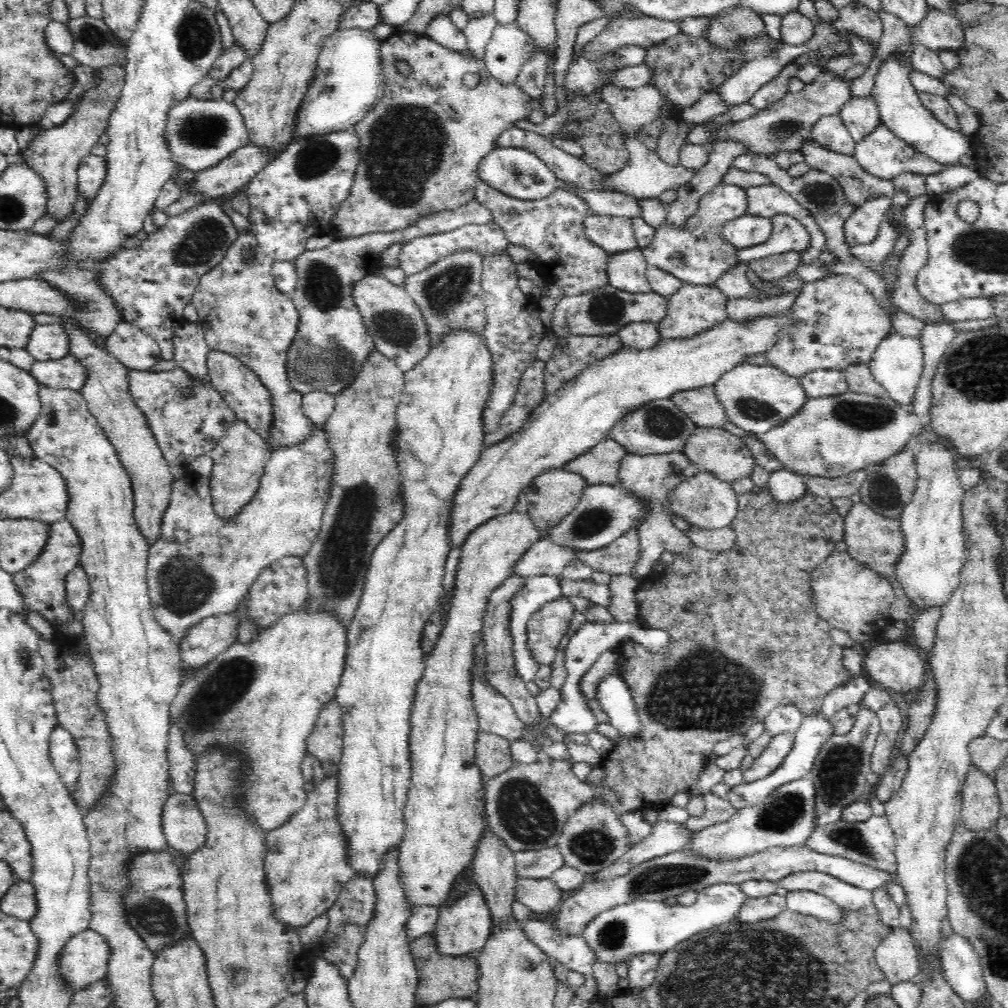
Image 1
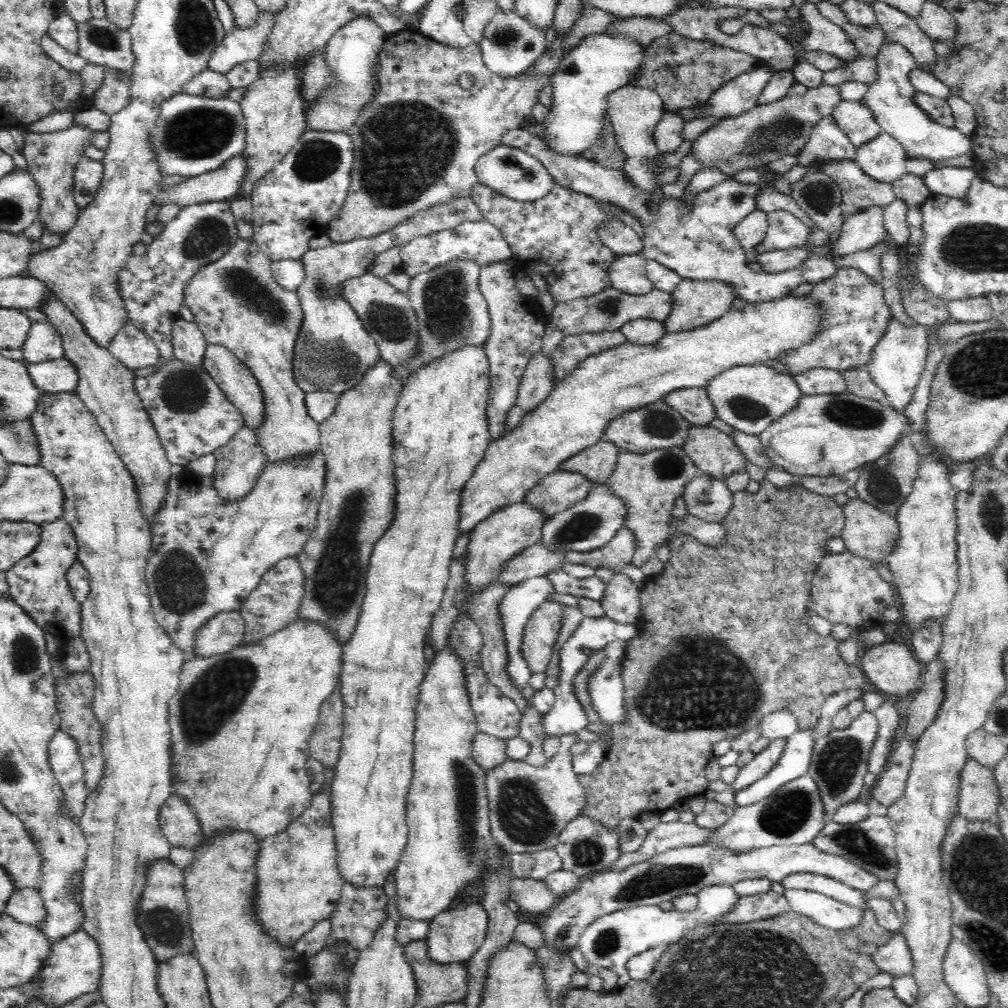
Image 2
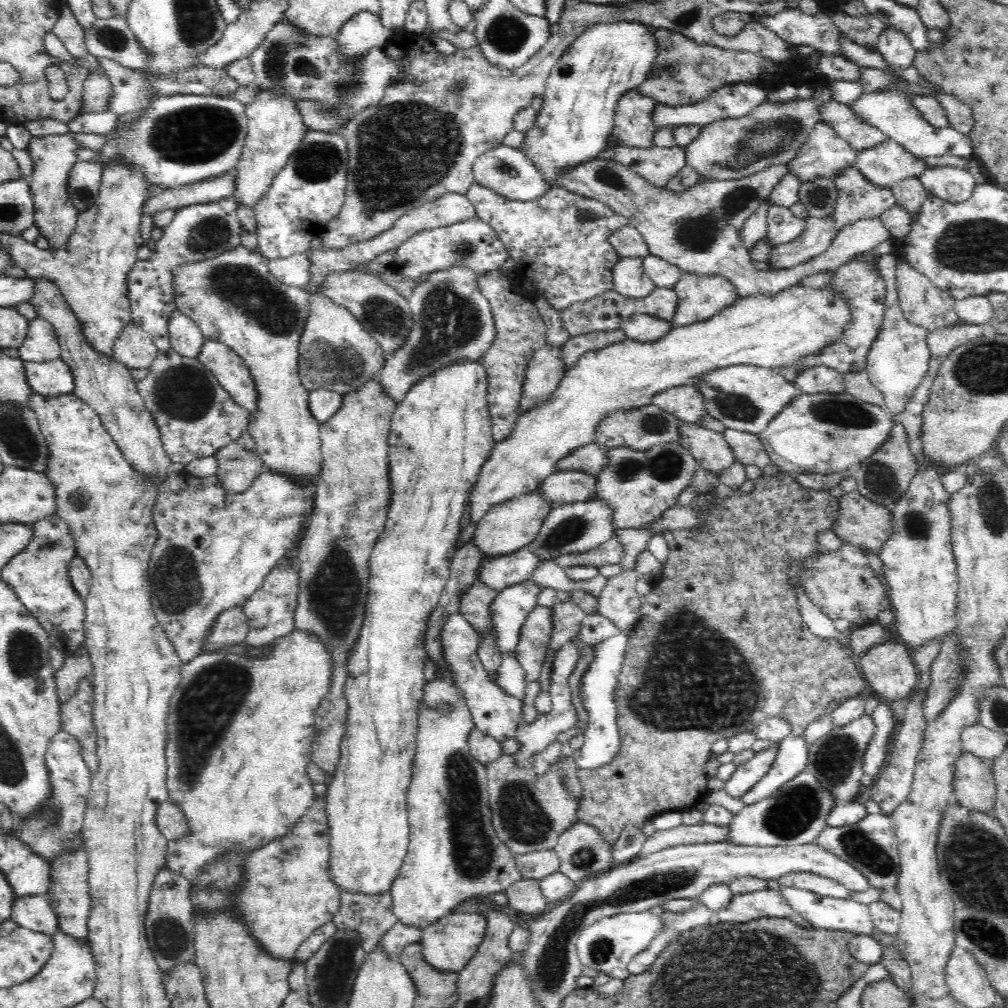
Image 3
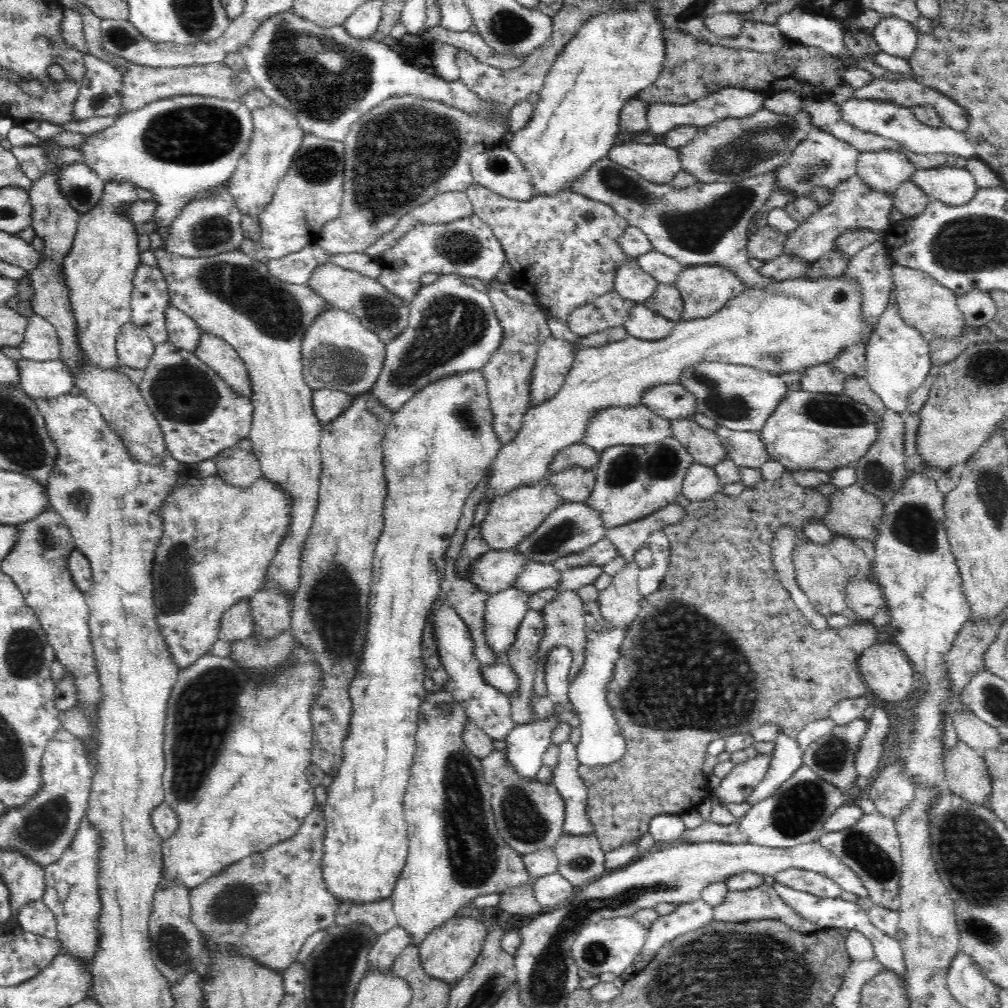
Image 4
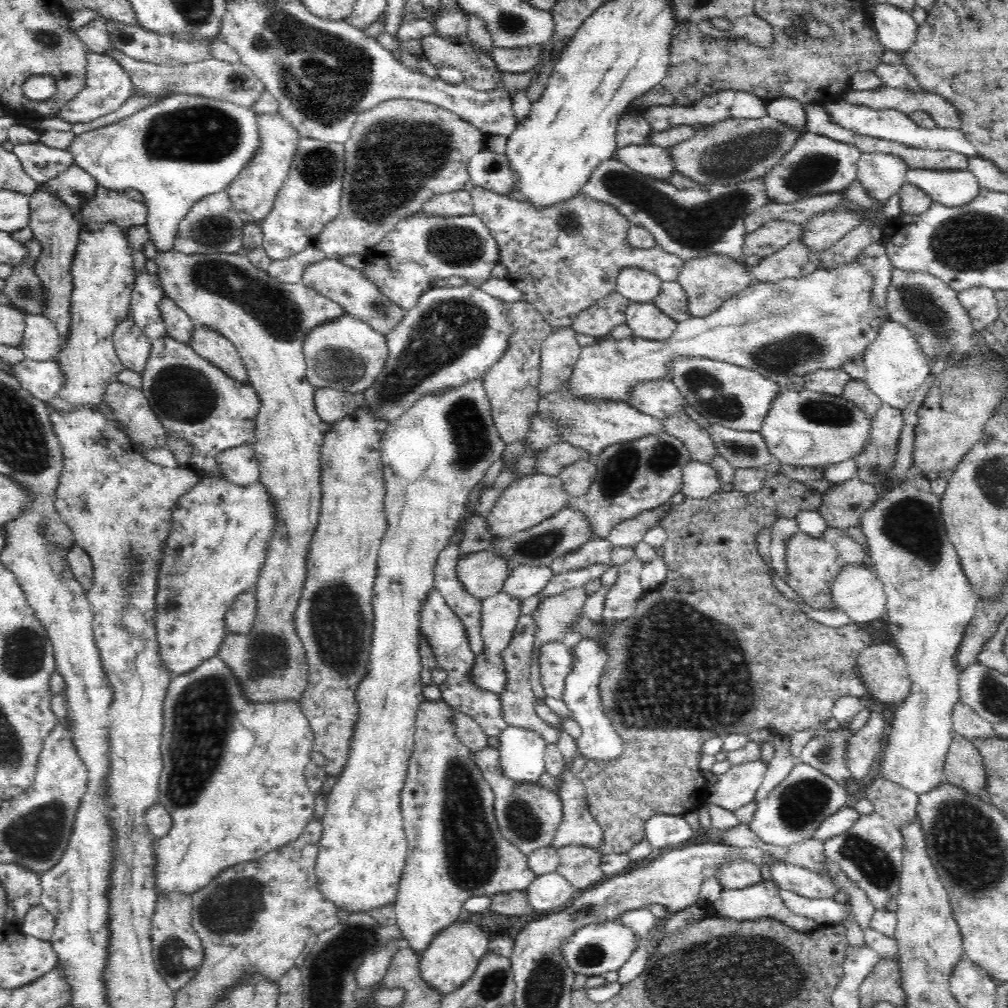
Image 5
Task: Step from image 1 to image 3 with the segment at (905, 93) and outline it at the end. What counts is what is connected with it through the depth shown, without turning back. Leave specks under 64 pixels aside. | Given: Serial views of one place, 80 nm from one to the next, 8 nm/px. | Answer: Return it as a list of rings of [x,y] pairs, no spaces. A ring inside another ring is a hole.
[[[886,23],[876,42],[877,51],[888,60],[892,69],[912,65],[917,56],[917,49],[904,29],[892,23]],[[884,90],[860,95],[854,102],[848,103],[853,116],[872,128],[878,129],[888,139],[900,143],[900,146],[917,157],[952,155],[973,158],[973,146],[967,134],[962,134],[952,127],[934,127],[928,123],[912,105],[912,98],[904,96],[901,90]]]

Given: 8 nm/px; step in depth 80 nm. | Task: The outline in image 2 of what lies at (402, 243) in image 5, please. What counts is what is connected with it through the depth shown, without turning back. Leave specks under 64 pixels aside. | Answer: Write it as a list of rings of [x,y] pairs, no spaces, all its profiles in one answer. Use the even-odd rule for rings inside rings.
[[[484,219],[474,222],[464,221],[449,229],[414,237],[406,246],[401,246],[399,249],[402,271],[410,276],[411,280],[440,266],[447,266],[458,259],[474,262],[480,268],[513,259],[511,248],[502,238],[501,232]]]

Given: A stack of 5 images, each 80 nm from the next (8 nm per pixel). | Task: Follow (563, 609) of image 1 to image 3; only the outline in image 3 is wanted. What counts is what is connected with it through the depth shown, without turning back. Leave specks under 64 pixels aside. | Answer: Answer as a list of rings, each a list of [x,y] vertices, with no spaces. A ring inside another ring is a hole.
[[[538,605],[532,609],[522,625],[513,655],[524,671],[527,686],[540,678],[551,628],[551,608]]]

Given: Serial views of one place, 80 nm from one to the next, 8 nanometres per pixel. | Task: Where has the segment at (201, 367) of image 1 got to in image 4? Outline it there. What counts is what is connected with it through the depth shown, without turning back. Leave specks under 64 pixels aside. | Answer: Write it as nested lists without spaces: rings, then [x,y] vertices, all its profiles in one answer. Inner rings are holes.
[[[171,302],[164,315],[169,341],[180,349],[194,351],[201,334],[196,322]]]

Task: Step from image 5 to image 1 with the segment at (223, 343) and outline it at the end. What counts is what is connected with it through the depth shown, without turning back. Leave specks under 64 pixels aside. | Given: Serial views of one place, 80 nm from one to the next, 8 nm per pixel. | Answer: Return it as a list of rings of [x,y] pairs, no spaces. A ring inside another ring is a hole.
[[[216,347],[209,349],[206,366],[208,379],[223,396],[224,401],[232,407],[232,410],[236,411],[238,420],[244,421],[267,442],[272,418],[272,397],[256,373],[242,364],[238,357],[228,354],[226,351],[218,350]]]

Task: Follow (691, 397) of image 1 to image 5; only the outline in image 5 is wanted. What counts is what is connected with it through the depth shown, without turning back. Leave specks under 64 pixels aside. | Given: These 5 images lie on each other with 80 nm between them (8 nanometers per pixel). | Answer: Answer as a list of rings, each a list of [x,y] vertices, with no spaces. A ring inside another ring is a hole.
[[[668,378],[634,383],[628,392],[626,403],[638,412],[660,421],[668,415],[679,413],[686,405],[678,389]]]

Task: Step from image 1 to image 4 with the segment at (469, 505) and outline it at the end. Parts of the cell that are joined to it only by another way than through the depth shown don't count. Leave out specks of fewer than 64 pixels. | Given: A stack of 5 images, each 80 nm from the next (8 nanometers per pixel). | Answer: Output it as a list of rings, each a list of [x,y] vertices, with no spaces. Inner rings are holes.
[[[849,274],[842,276],[818,276],[818,278],[791,279],[770,286],[744,290],[732,298],[716,314],[708,318],[682,320],[675,324],[670,336],[662,340],[648,340],[632,336],[618,342],[604,343],[602,346],[589,346],[578,350],[574,364],[562,389],[555,398],[542,405],[533,406],[524,417],[524,424],[518,436],[502,446],[496,460],[492,462],[492,473],[486,496],[494,498],[544,478],[550,459],[561,448],[578,443],[584,434],[588,419],[598,409],[607,406],[640,405],[644,390],[664,383],[678,380],[682,369],[702,361],[727,362],[751,366],[758,370],[771,372],[776,376],[783,373],[802,373],[812,366],[832,365],[840,354],[852,346],[867,342],[874,333],[876,323],[869,323],[863,309],[863,287],[857,278]]]

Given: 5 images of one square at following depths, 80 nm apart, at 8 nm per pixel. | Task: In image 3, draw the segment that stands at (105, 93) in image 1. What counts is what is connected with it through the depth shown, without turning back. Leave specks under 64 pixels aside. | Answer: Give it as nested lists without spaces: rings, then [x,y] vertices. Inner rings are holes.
[[[71,131],[67,134],[52,134],[52,136],[32,136],[28,144],[34,159],[34,172],[29,184],[34,205],[33,219],[39,234],[48,241],[50,250],[58,250],[68,244],[80,214],[67,191],[67,178],[69,170],[77,161],[75,150],[78,147],[80,146]]]

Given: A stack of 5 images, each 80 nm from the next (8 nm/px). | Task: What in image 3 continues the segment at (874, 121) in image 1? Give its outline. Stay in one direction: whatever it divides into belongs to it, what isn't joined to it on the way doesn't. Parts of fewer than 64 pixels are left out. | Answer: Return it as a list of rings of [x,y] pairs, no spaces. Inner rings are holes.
[[[828,101],[819,106],[819,122],[827,124],[857,151],[876,148],[878,144],[888,142],[885,134],[868,124],[861,124],[848,105],[836,101]]]

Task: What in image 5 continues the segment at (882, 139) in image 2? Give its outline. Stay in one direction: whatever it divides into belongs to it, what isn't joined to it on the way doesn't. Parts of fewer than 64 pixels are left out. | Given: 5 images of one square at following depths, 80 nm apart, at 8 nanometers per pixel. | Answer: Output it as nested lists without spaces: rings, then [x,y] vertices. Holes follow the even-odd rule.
[[[862,153],[857,162],[856,181],[872,200],[885,205],[907,182],[905,174],[908,169],[904,160],[898,156]]]

